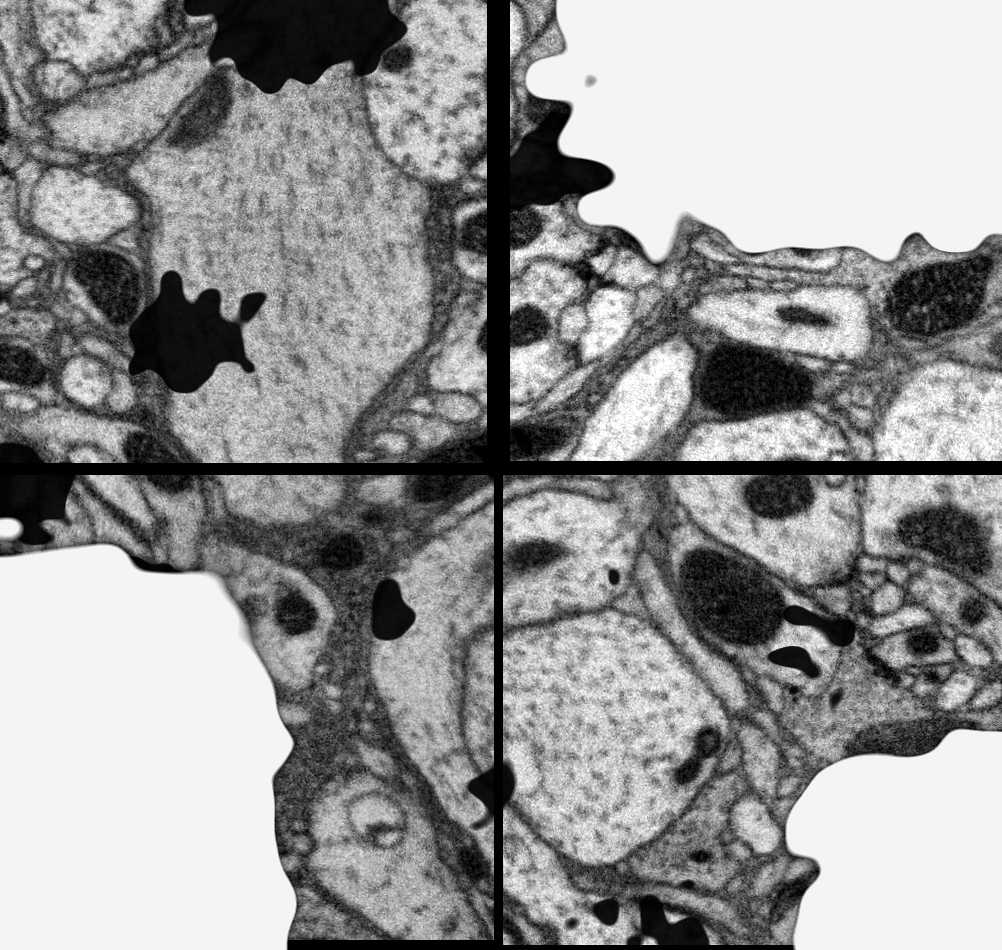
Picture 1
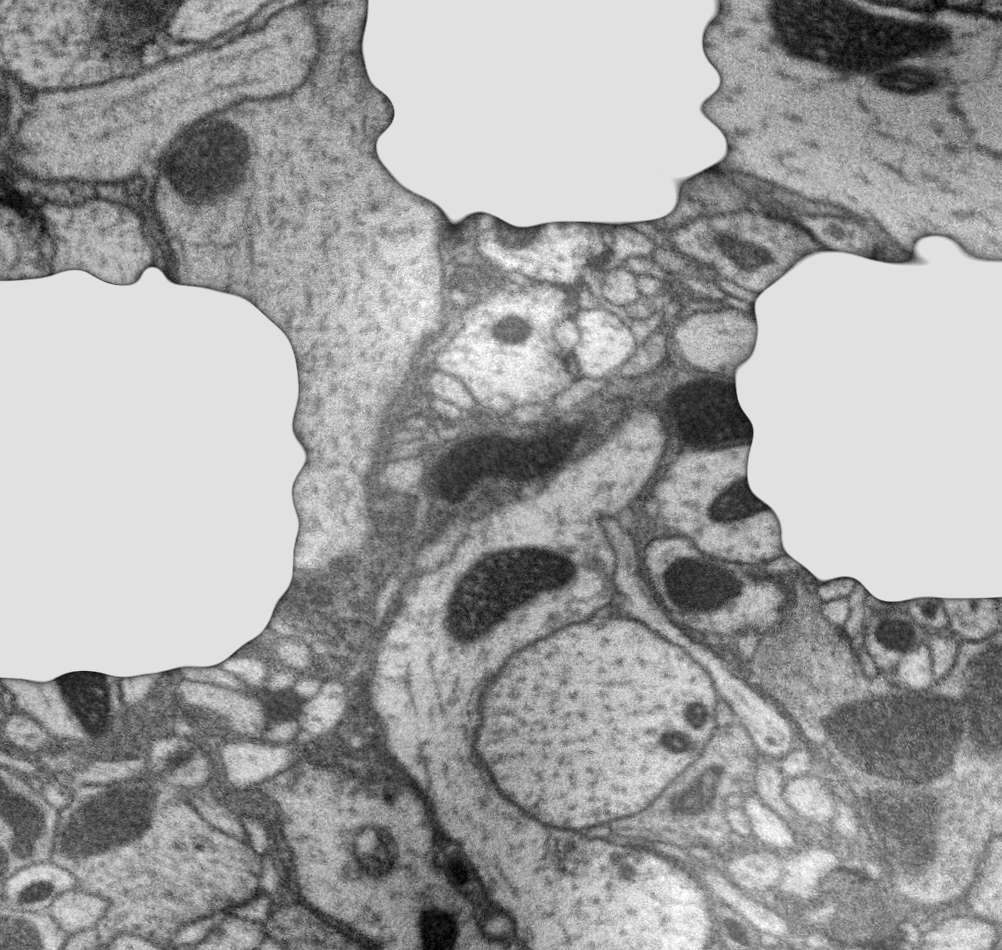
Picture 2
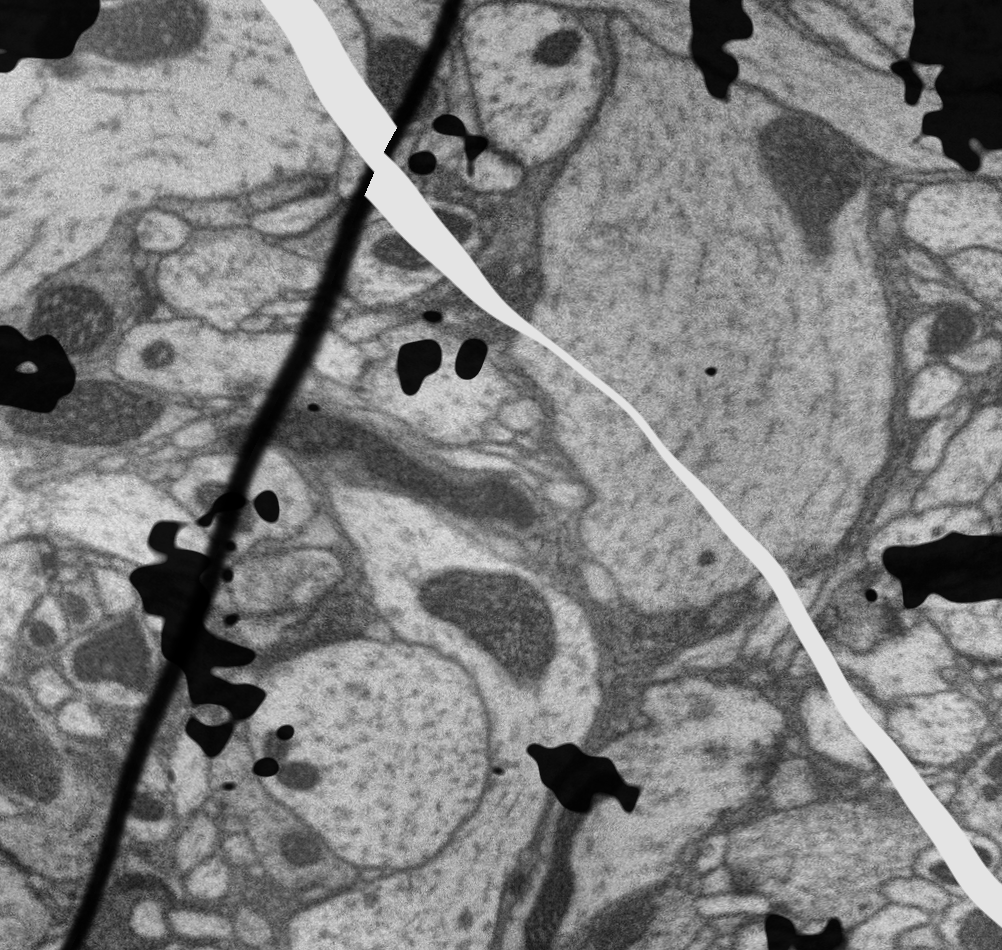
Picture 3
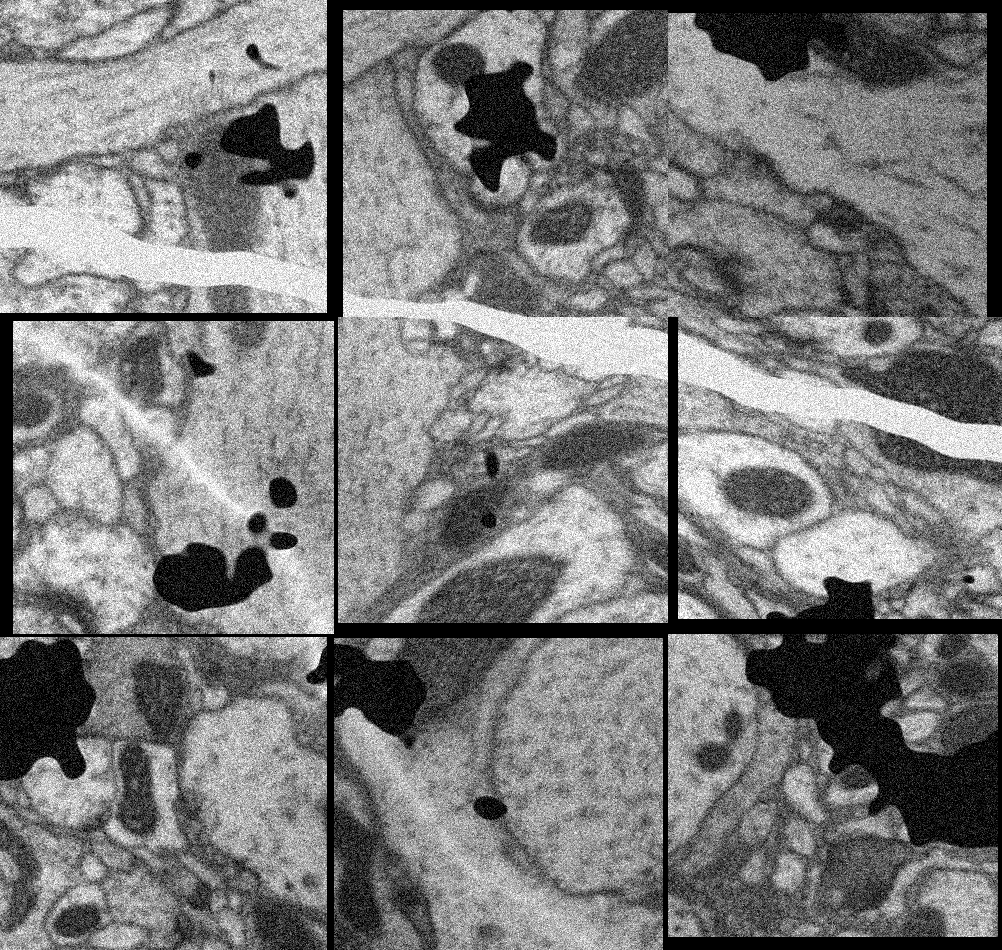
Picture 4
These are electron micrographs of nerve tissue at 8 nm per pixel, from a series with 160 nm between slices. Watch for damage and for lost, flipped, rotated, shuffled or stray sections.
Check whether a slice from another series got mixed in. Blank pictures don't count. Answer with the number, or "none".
none

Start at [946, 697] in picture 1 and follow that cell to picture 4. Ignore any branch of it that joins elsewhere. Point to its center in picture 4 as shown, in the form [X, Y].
[913, 726]

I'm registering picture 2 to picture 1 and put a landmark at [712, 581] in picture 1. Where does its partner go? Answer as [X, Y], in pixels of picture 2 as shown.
[688, 577]

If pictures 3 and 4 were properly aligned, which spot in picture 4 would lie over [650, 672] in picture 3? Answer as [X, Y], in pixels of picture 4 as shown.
[283, 693]

